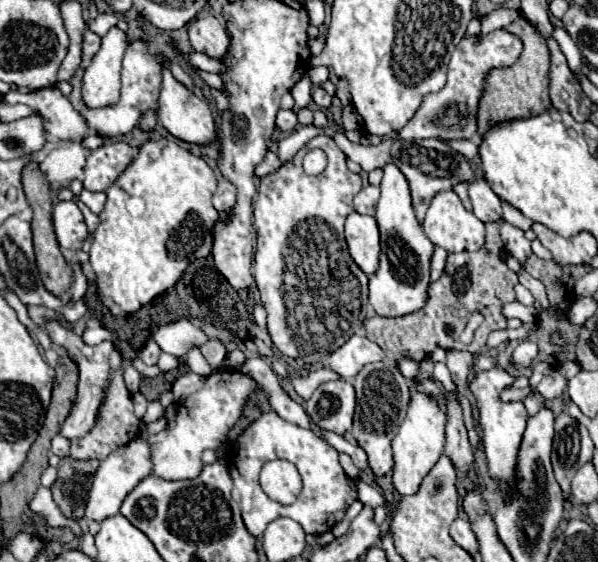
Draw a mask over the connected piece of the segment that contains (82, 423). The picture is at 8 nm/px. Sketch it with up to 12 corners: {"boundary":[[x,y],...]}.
{"boundary":[[57,322],[51,340],[79,366],[77,400],[59,434],[93,428],[109,372],[123,366],[113,342],[87,346]]}

